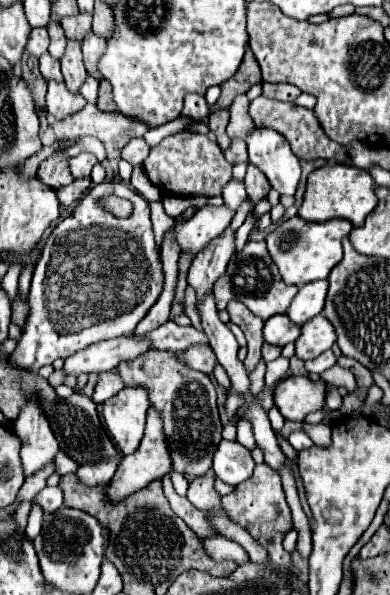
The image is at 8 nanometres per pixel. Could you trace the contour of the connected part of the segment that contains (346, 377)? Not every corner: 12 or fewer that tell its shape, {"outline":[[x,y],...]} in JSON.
{"outline":[[339,364],[319,374],[325,382],[355,392],[355,378]]}

